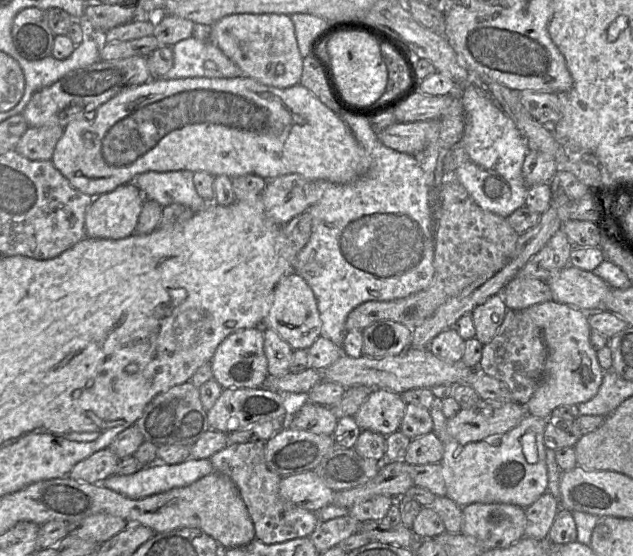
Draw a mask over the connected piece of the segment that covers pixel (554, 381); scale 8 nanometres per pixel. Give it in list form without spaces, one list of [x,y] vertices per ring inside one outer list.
[[[553,300],[531,306],[528,313],[542,333],[547,359],[543,378],[525,408],[527,414],[547,420],[558,406],[579,405],[591,400],[602,384],[604,370],[590,343],[588,313]]]

